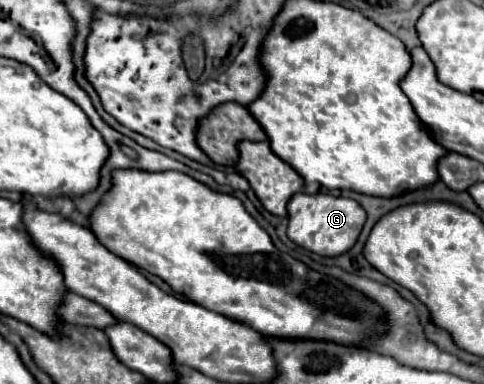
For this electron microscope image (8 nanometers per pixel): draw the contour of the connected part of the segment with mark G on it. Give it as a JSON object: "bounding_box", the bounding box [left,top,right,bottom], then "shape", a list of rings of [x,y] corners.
{"bounding_box":[288,193,366,257],"shape":[[[298,193],[288,203],[288,219],[290,219],[288,237],[296,245],[322,257],[338,257],[356,243],[362,225],[366,221],[366,213],[354,199],[334,197],[326,193],[318,193],[318,195]]]}

